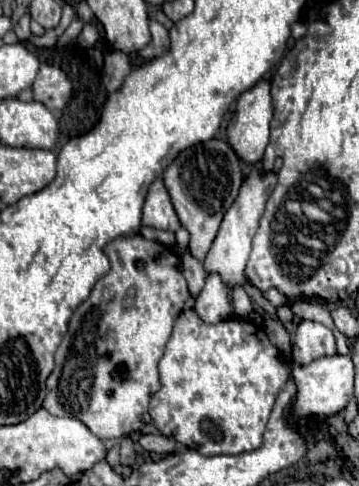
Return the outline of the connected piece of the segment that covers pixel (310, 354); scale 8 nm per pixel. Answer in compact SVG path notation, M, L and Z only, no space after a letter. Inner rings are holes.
M303 320L299 324L293 342L293 360L299 366L307 366L315 358L331 356L335 352L335 336L327 326L311 320Z

